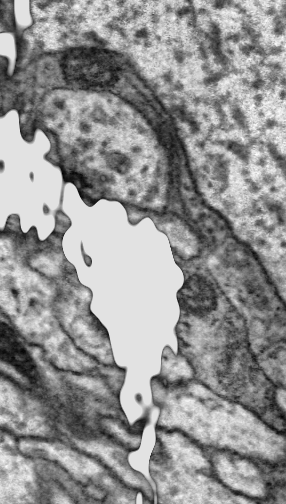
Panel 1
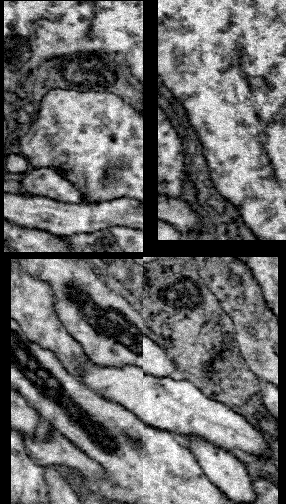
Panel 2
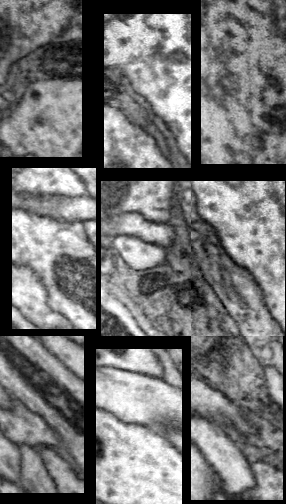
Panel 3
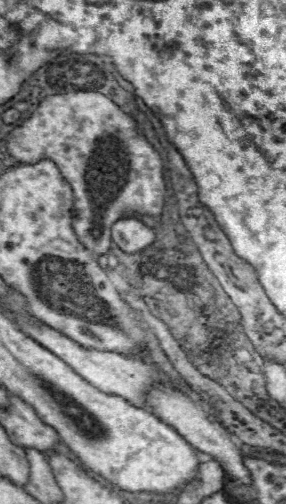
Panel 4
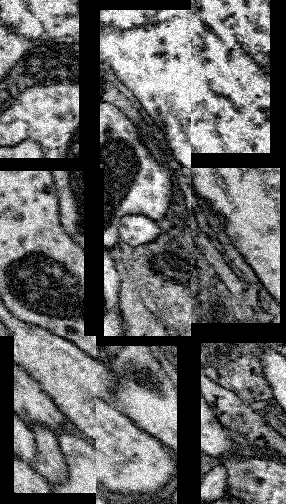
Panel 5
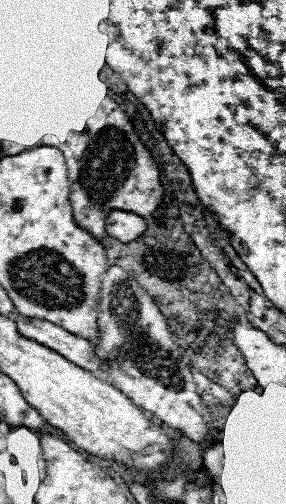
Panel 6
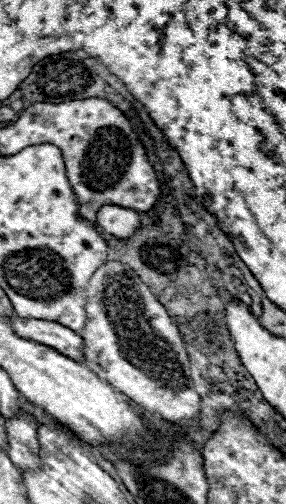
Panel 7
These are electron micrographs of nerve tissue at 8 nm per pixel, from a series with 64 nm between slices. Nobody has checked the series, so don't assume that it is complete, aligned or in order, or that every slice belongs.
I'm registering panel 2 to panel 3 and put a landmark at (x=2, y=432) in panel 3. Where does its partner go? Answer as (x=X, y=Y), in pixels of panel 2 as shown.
(x=24, y=450)

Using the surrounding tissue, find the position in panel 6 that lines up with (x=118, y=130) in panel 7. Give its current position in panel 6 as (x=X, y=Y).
(x=118, y=130)

